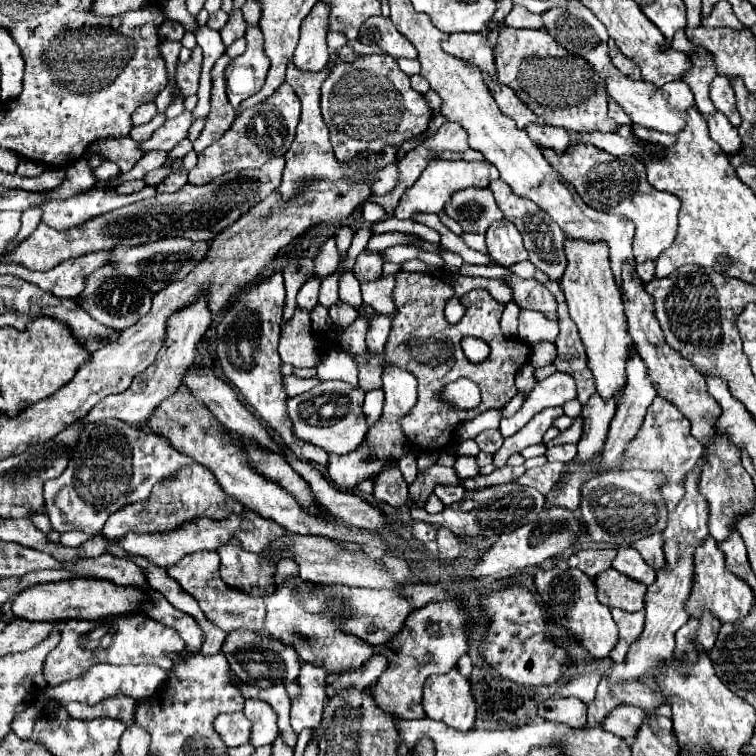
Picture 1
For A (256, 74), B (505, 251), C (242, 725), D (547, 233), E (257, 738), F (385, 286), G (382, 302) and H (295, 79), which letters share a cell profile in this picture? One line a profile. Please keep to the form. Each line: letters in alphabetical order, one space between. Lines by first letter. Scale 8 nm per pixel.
A
B
C
D
E
F G
H

